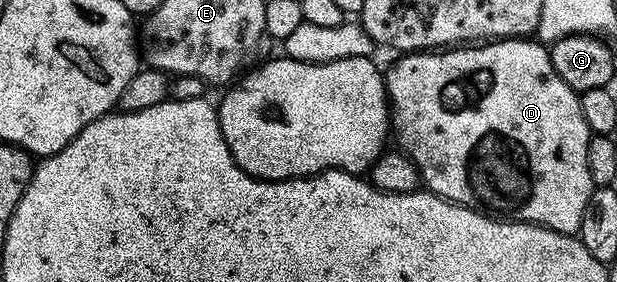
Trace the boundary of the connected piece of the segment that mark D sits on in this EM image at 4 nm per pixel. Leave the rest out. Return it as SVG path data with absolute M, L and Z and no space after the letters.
M530 37L500 39L486 41L478 46L462 45L441 53L406 53L395 59L398 60L391 65L390 72L387 70L384 75L392 116L392 135L402 142L401 150L418 167L418 178L425 190L447 199L449 203L458 203L461 207L470 207L473 211L489 213L507 221L535 223L537 227L546 227L565 235L577 236L581 232L584 209L588 209L588 197L595 188L592 173L588 173L588 141L592 132L580 109L579 92L573 91L560 77L560 73L552 69L550 52L541 42Z

